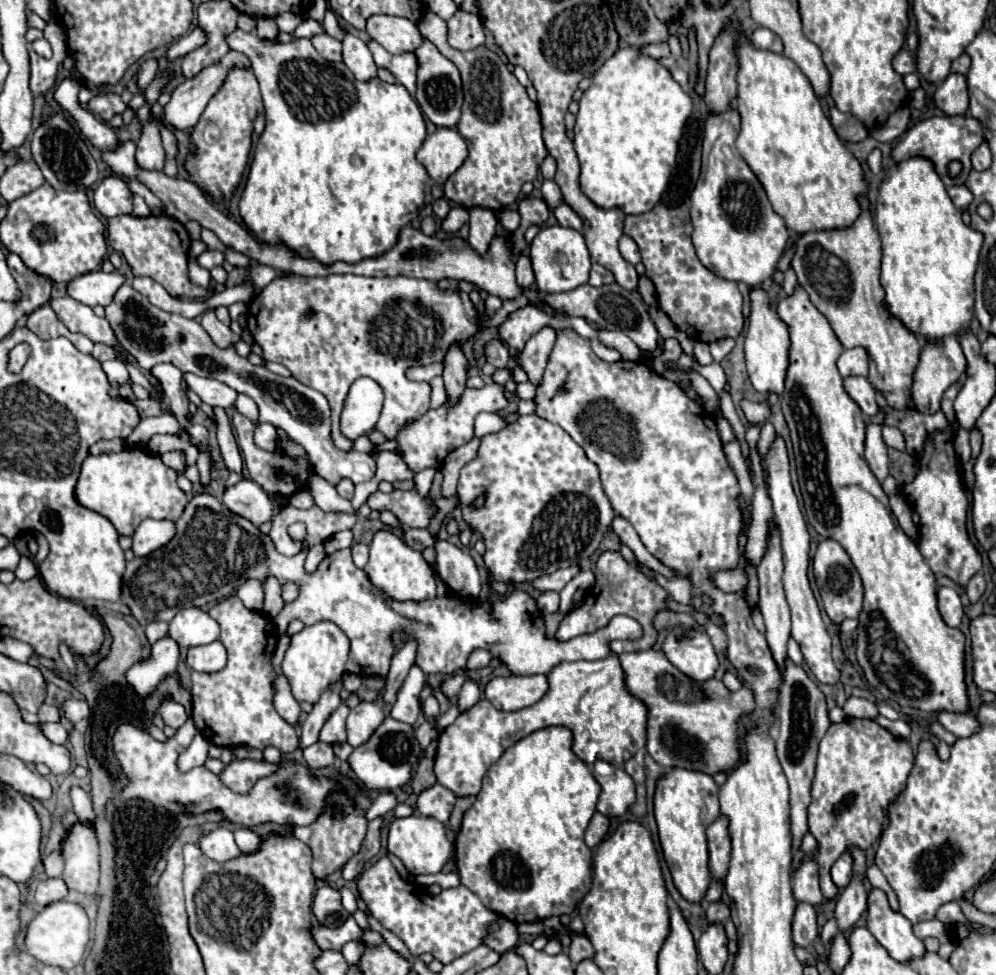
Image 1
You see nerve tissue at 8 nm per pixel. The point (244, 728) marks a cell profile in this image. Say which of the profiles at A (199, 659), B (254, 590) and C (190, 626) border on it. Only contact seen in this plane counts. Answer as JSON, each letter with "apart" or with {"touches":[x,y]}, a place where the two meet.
{"A":{"touches":[225,664]},"B":{"touches":[245,604]},"C":{"touches":[217,623]}}

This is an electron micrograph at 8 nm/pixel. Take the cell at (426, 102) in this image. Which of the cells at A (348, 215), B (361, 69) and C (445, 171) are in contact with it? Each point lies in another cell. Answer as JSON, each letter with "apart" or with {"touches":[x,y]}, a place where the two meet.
{"A":{"touches":[419,106]},"B":"apart","C":{"touches":[447,127]}}

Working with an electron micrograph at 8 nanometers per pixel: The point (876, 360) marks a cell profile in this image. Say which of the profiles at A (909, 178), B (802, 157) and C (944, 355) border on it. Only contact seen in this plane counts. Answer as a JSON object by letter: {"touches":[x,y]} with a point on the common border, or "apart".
{"A":{"touches":[883,286]},"B":{"touches":[839,228]},"C":{"touches":[913,374]}}

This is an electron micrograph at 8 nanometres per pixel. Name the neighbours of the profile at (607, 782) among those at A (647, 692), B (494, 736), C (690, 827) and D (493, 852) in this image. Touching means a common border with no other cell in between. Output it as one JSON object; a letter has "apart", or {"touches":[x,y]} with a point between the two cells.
{"A":"apart","B":{"touches":[607,762]},"C":"apart","D":{"touches":[597,783]}}

